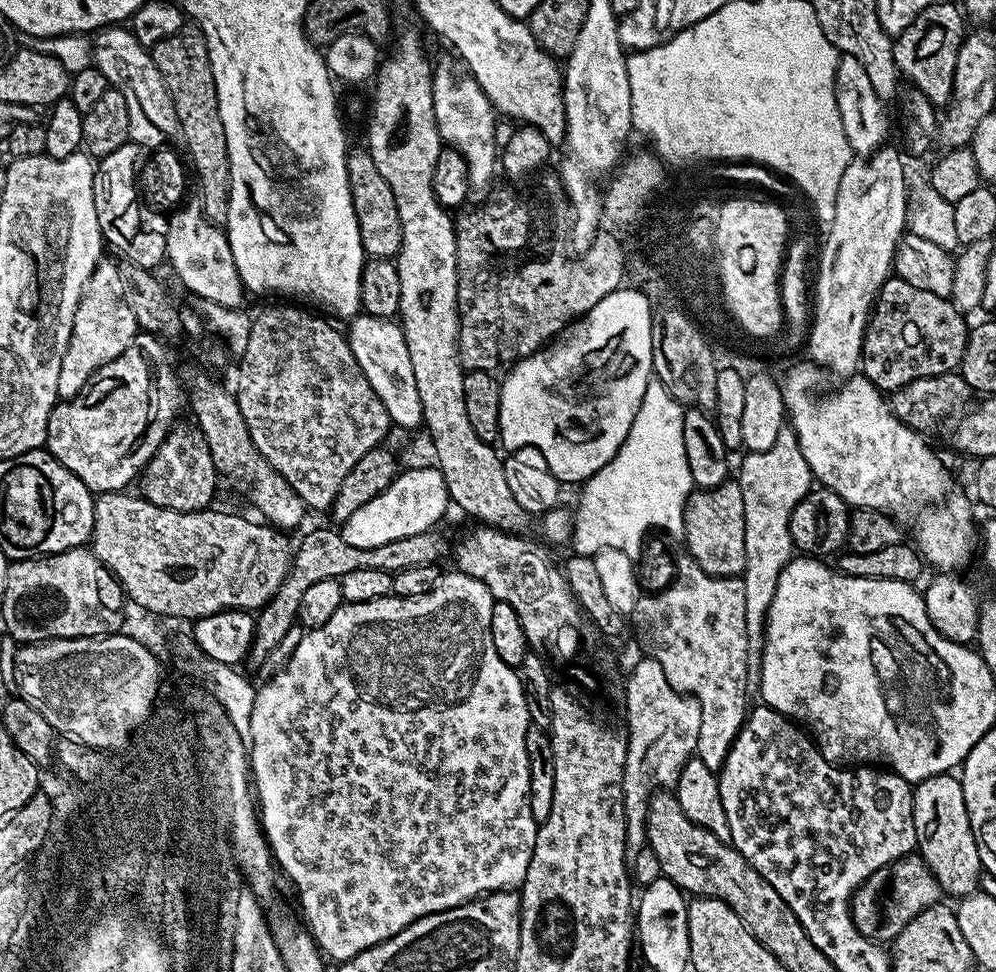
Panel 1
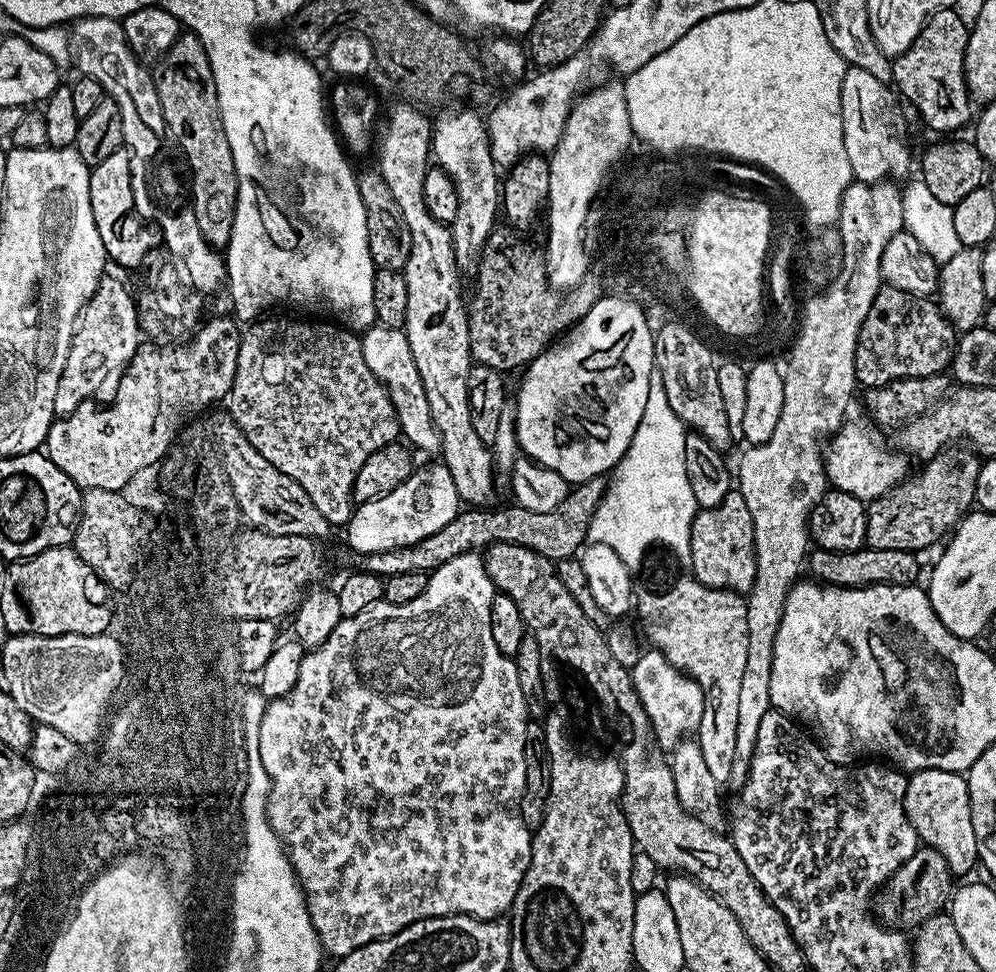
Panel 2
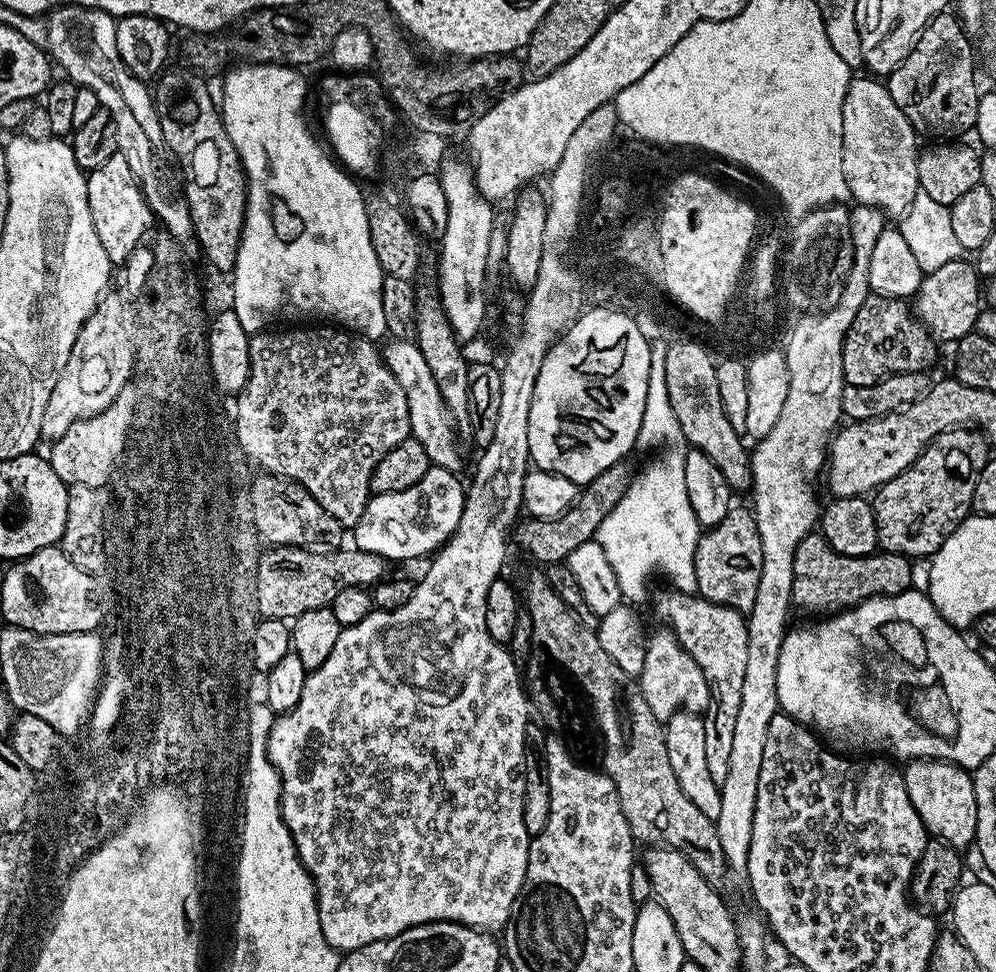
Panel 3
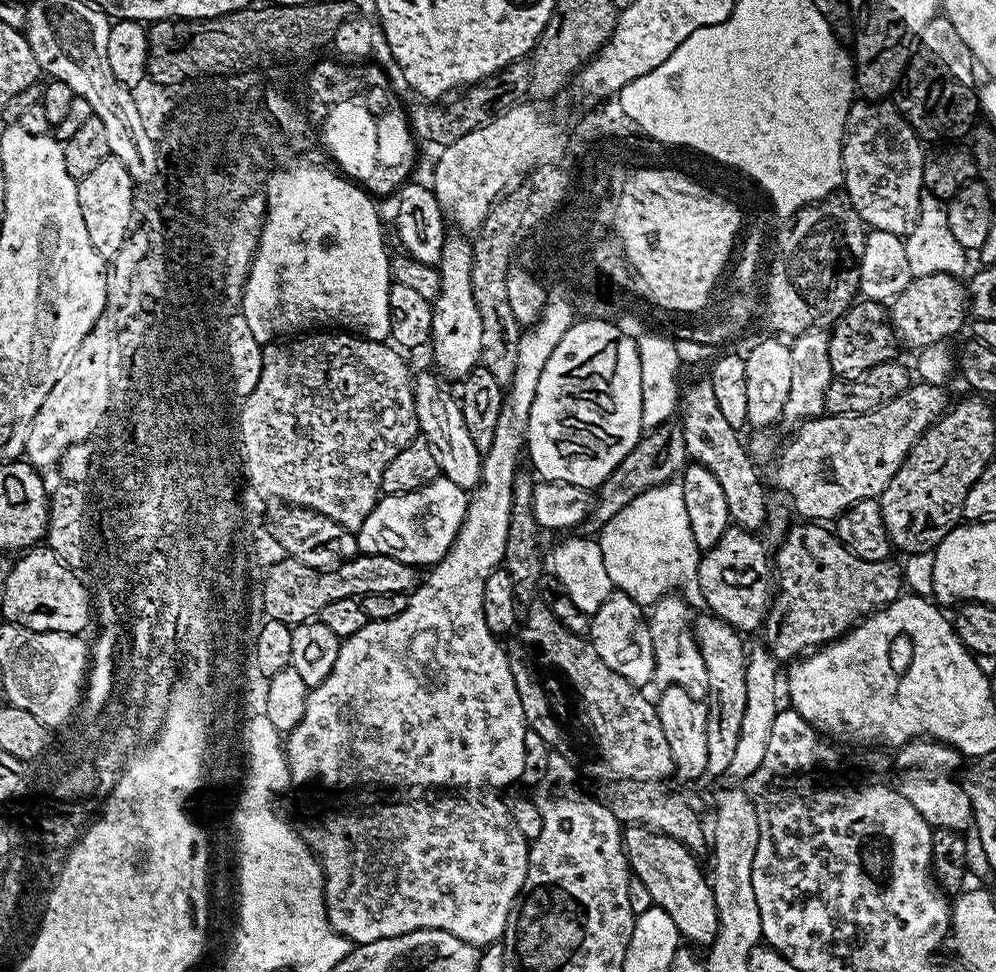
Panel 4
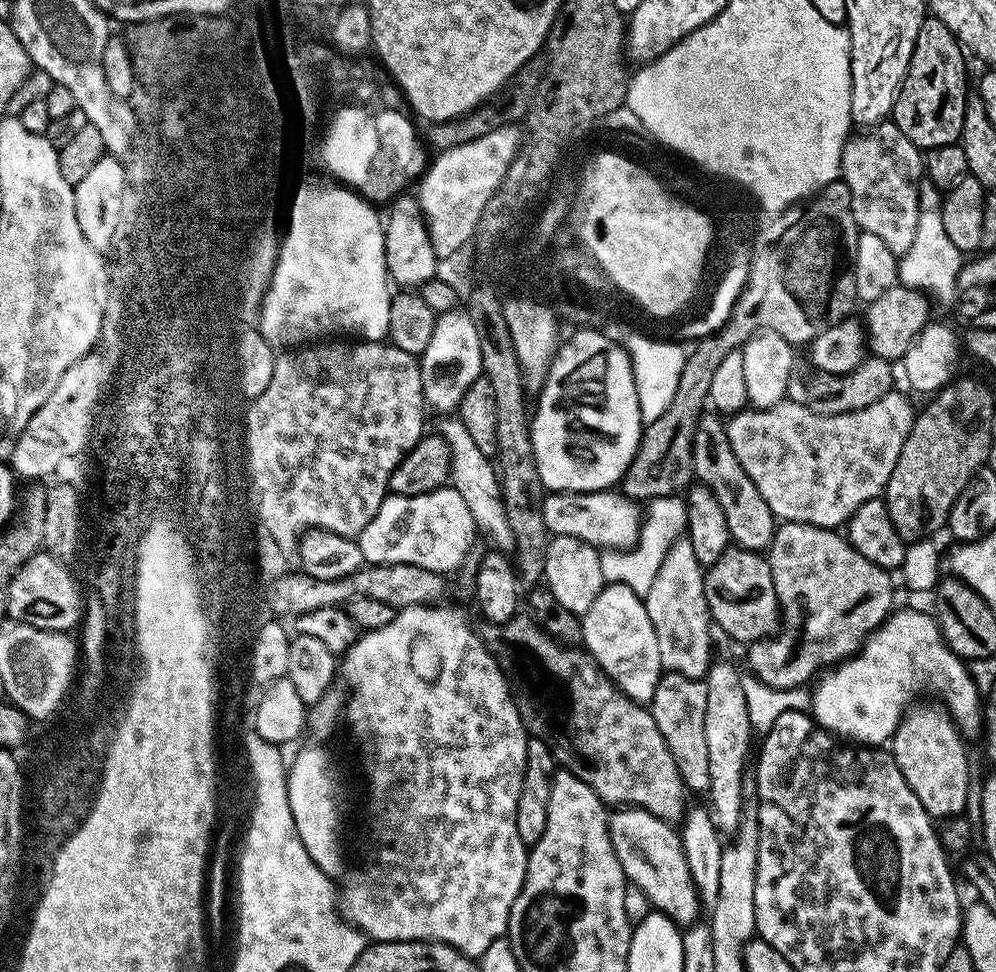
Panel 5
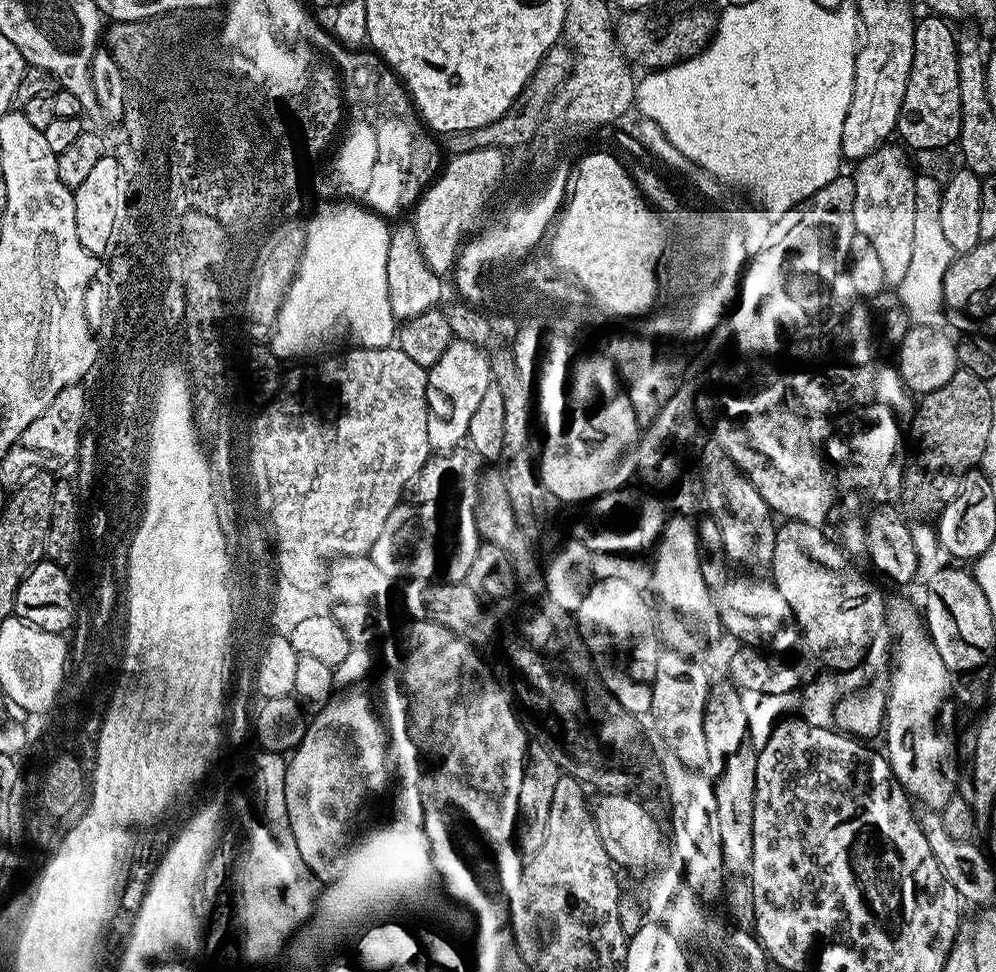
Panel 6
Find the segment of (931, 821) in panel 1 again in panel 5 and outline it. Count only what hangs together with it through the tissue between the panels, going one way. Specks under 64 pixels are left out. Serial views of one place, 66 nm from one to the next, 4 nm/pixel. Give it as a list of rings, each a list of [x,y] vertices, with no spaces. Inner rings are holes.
[[[935,707],[905,711],[891,738],[890,751],[902,778],[906,778],[929,816],[947,818],[961,815],[968,804],[968,756],[964,753],[965,737],[955,721],[943,707]]]

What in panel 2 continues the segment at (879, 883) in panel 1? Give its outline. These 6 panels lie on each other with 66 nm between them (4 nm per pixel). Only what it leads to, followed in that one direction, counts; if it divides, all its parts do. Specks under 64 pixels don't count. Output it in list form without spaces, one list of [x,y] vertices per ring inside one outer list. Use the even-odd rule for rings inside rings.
[[[920,846],[876,893],[874,915],[885,928],[916,930],[930,917],[941,915],[949,907],[953,891],[954,877],[950,866],[946,866],[946,858],[942,858],[938,850]]]

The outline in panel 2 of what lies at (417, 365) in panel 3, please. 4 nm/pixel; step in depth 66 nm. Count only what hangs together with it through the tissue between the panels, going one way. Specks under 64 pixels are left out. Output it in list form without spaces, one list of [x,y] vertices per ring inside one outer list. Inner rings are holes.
[[[377,322],[360,336],[360,345],[366,366],[370,366],[374,378],[383,382],[385,390],[390,394],[390,402],[394,402],[394,410],[400,423],[400,436],[417,453],[439,453],[440,435],[432,421],[430,402],[422,386],[422,374],[418,374],[418,366],[414,366],[414,354],[410,354],[410,342],[403,328],[387,328]]]

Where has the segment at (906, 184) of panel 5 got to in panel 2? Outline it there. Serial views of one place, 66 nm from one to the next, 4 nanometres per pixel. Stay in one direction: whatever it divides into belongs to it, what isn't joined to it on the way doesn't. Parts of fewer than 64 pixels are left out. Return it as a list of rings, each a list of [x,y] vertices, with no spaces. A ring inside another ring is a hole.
[[[848,66],[844,69],[840,101],[842,138],[853,177],[866,184],[891,181],[896,178],[894,176],[907,177],[908,167],[911,164],[913,167],[914,156],[912,160],[912,152],[908,149],[908,120],[900,109],[897,93],[867,70]]]

